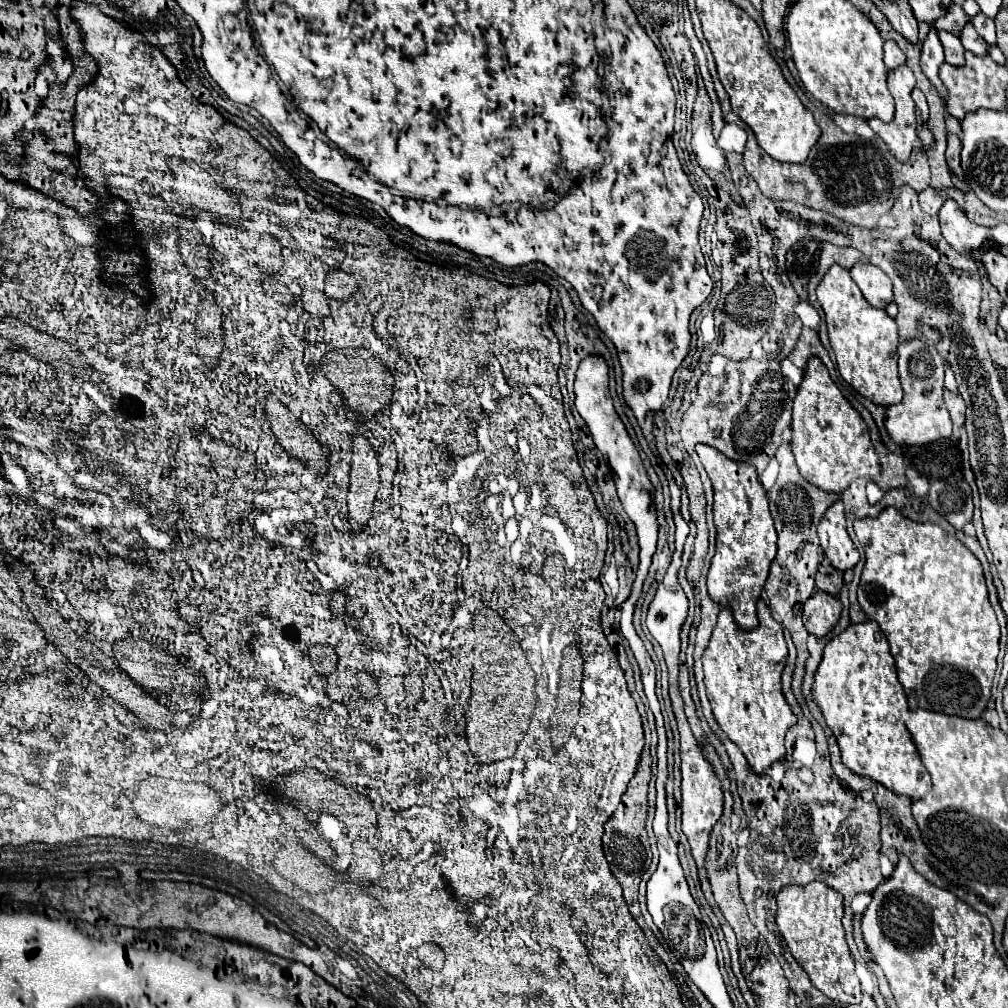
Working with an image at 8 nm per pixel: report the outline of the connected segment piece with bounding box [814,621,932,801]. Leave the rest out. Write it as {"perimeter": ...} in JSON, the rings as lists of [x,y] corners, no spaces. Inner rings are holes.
{"perimeter":[[[864,621],[850,625],[824,647],[814,679],[814,701],[820,705],[842,751],[842,763],[848,769],[914,801],[930,793],[930,773],[922,765],[918,749],[906,729],[912,711],[926,710],[909,708],[904,687],[896,677],[888,639],[878,623]]]}

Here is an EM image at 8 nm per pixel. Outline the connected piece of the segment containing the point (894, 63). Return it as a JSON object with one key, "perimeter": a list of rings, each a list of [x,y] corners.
{"perimeter":[[[886,41],[884,43],[884,63],[888,69],[896,69],[898,65],[904,65],[906,55],[904,51],[894,43],[894,41]]]}

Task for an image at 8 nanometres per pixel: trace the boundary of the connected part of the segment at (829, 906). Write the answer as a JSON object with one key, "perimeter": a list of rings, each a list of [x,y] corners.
{"perimeter":[[[812,881],[804,887],[798,885],[784,887],[776,895],[776,901],[778,901],[776,923],[780,927],[780,933],[794,959],[808,973],[812,985],[834,1001],[858,1003],[862,999],[860,981],[854,973],[854,959],[850,955],[842,929],[844,897],[838,891],[824,885],[822,881]]]}

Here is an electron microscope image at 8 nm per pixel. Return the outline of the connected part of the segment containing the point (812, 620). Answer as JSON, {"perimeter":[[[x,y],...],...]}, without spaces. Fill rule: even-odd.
{"perimeter":[[[814,593],[810,601],[802,607],[802,621],[808,633],[814,637],[824,637],[838,623],[842,611],[842,603],[838,597],[826,597],[826,593]]]}

